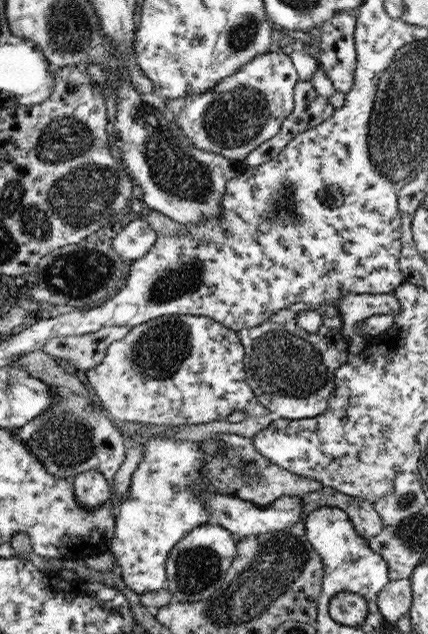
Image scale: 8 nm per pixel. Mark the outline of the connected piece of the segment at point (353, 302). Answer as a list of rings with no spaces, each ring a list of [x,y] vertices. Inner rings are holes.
[[[345,293],[337,305],[337,313],[341,315],[341,334],[347,343],[348,353],[355,356],[365,346],[366,337],[358,335],[355,325],[372,315],[393,315],[400,309],[399,299],[392,293]]]

